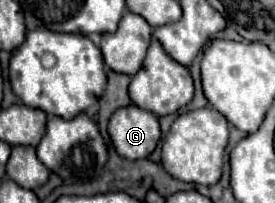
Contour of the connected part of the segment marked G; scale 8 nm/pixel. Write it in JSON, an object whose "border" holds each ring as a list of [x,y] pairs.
{"border":[[[136,105],[120,107],[108,123],[108,135],[120,157],[130,161],[150,157],[160,139],[158,117]]]}

